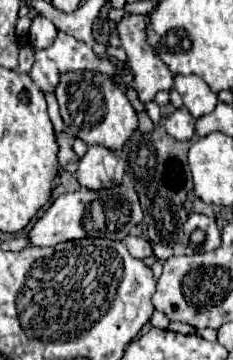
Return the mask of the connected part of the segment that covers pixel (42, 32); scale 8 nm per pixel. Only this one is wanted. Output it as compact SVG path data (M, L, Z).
M36 16L32 20L32 26L30 26L30 42L34 46L34 50L42 50L42 48L48 48L52 42L54 42L54 36L56 36L56 26L44 18L44 16Z

